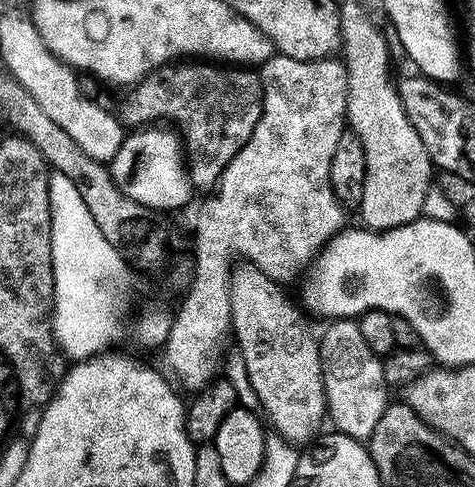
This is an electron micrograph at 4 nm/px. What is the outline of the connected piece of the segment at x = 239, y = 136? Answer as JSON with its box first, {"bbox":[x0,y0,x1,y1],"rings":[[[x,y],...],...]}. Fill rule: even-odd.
{"bbox":[119,60,261,191],"rings":[[[181,60],[161,66],[142,78],[126,94],[119,109],[119,118],[128,129],[137,130],[150,125],[151,120],[170,118],[178,126],[178,131],[185,130],[183,154],[187,159],[187,173],[190,183],[201,190],[212,191],[221,181],[225,165],[232,160],[235,152],[239,152],[239,148],[243,148],[243,144],[247,144],[261,115],[260,73],[233,64],[214,64],[209,60]]]}

